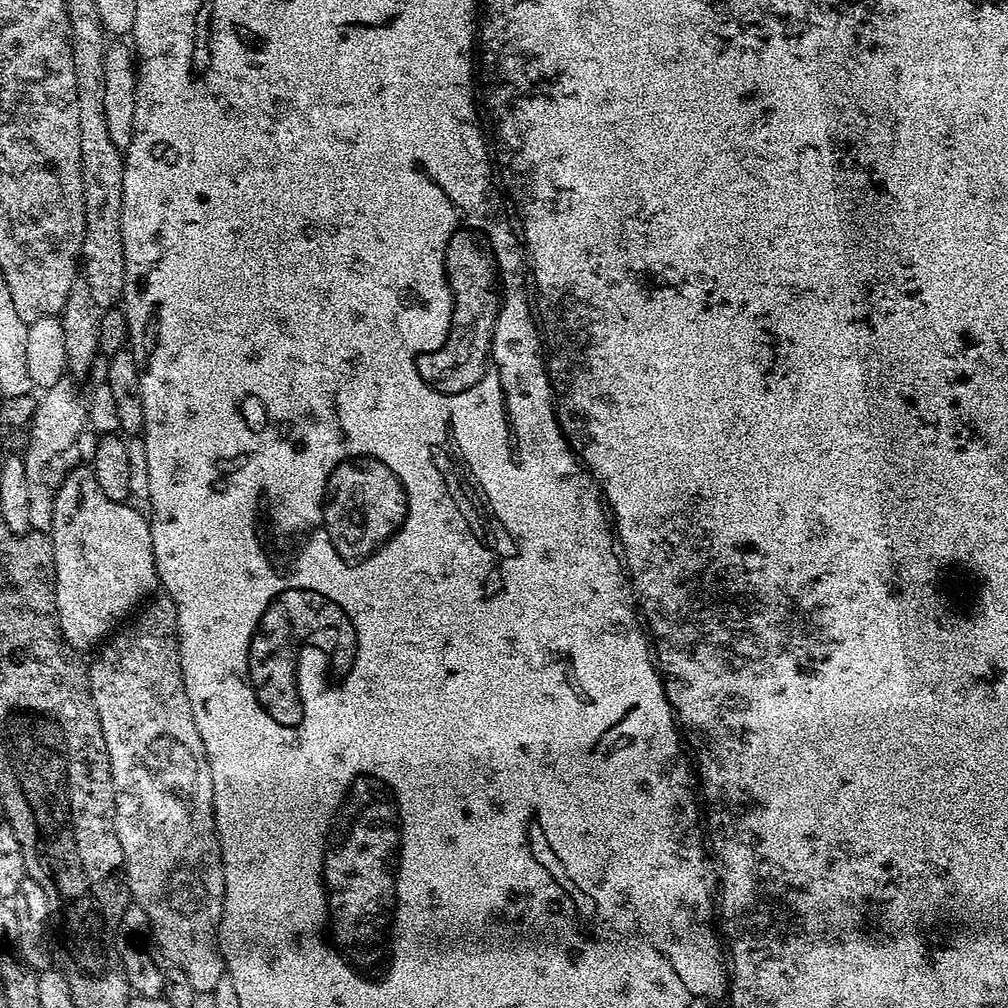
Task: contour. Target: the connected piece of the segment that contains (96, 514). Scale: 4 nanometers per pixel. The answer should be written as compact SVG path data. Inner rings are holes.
M88 466L74 469L61 482L60 488L58 484L55 493L54 522L50 535L56 567L56 615L59 616L73 648L95 649L121 627L120 619L139 600L147 601L160 588L158 570L154 562L152 525L145 513L143 516L138 509L131 508L131 503L114 502L106 498L106 494L102 494L102 489L98 487L98 478L94 478L92 469Z

